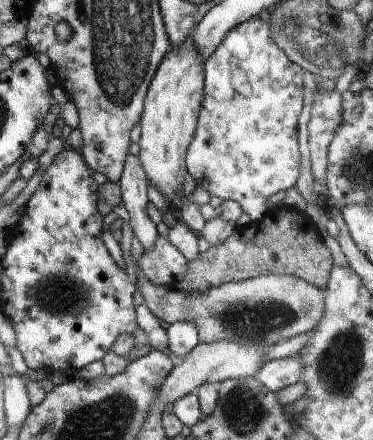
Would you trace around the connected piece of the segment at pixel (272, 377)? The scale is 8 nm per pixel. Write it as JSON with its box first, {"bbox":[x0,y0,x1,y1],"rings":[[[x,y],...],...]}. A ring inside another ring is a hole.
{"bbox":[253,356,303,392],"rings":[[[291,356],[268,362],[253,376],[259,384],[263,384],[271,392],[297,385],[299,378],[303,376],[303,358],[301,356]]]}

